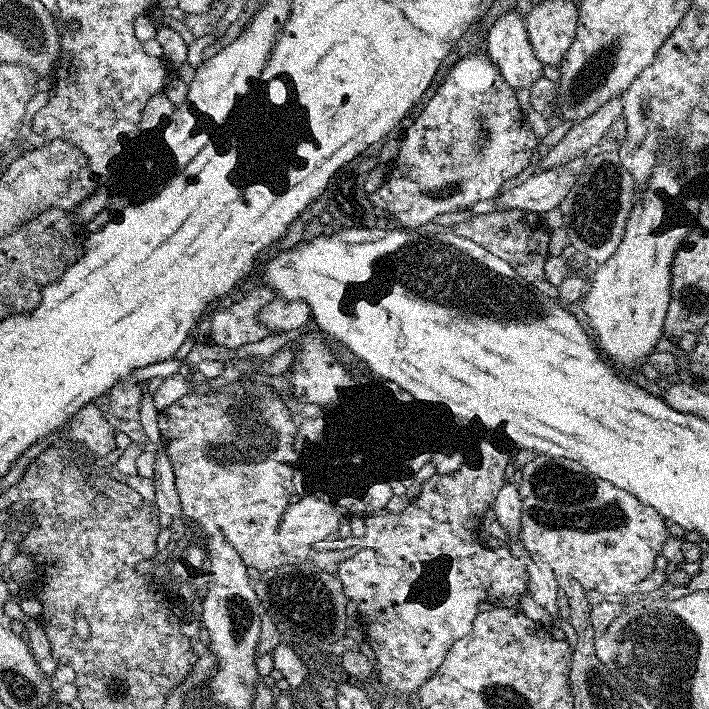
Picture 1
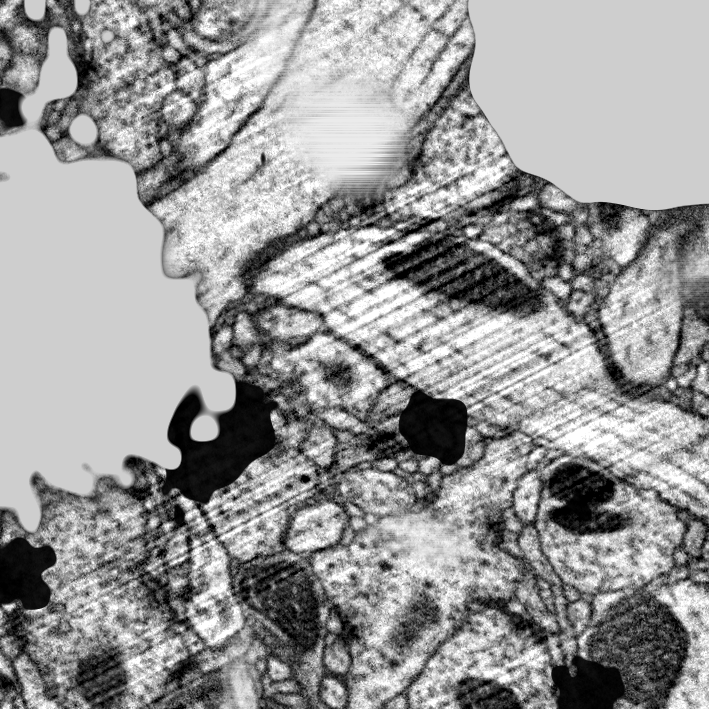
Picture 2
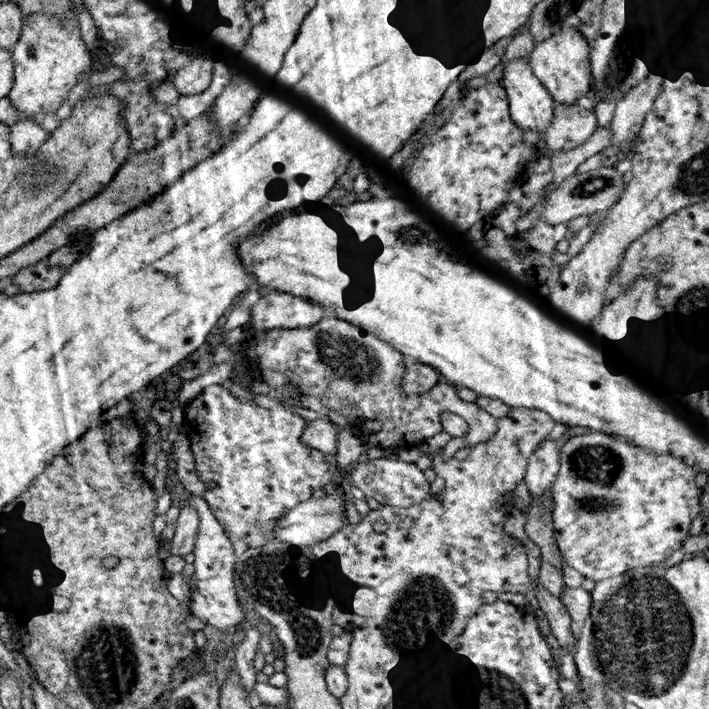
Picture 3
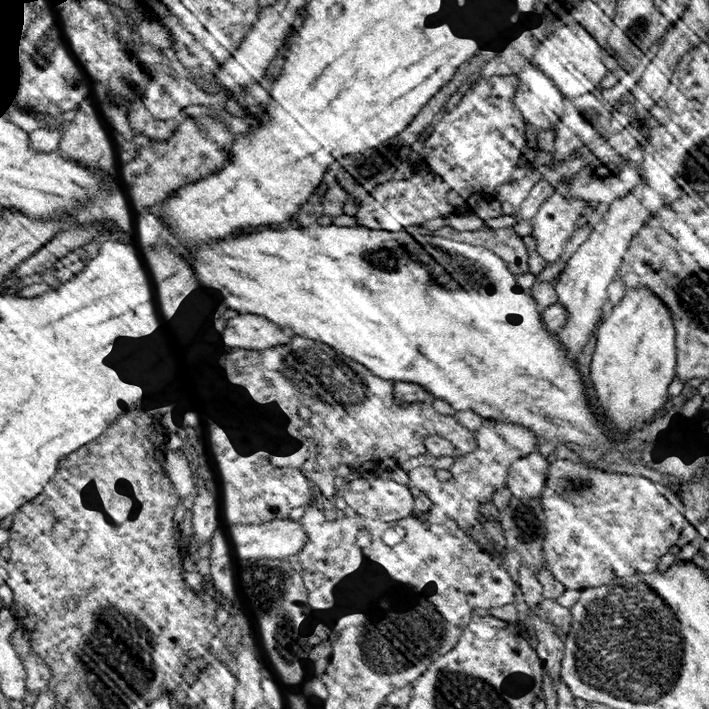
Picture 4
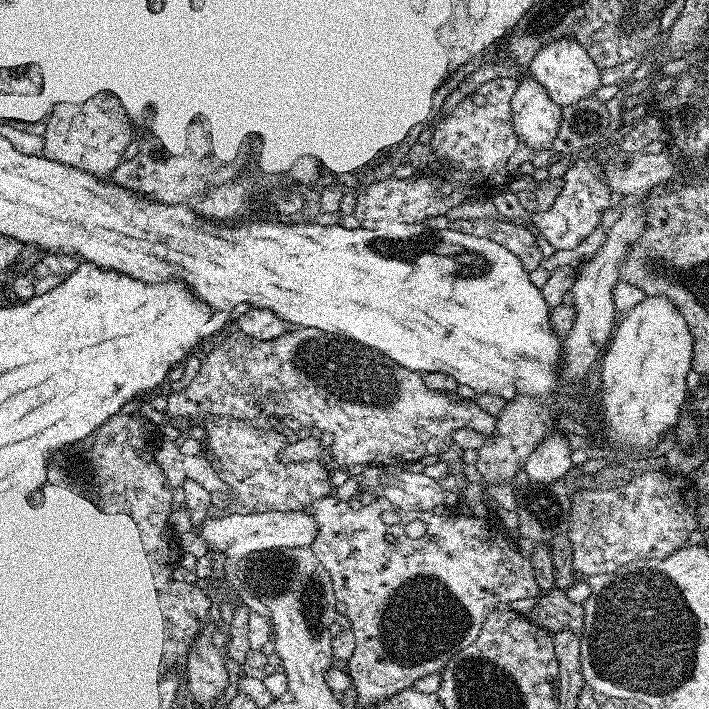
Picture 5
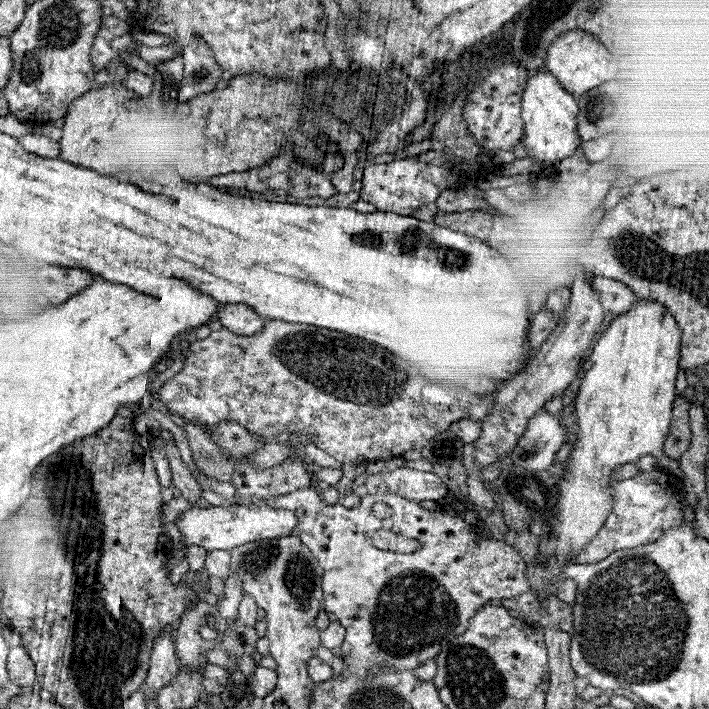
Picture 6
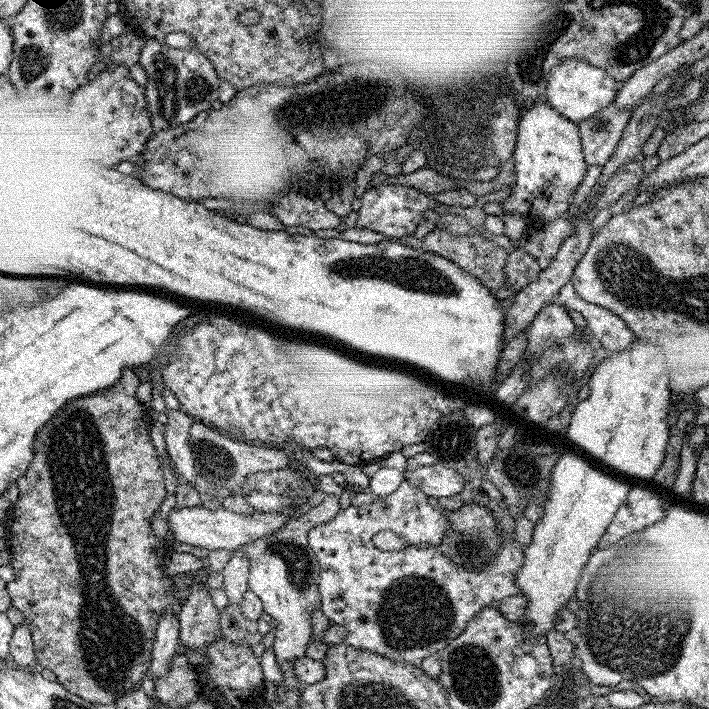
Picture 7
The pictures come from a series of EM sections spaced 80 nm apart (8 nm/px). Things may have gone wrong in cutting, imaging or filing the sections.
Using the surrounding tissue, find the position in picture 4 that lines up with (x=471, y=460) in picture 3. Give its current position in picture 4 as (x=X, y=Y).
(x=452, y=477)

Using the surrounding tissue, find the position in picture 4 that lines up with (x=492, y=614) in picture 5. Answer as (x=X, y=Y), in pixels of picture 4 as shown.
(x=472, y=622)

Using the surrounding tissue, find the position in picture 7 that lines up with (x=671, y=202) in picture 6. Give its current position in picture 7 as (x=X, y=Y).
(x=667, y=225)

